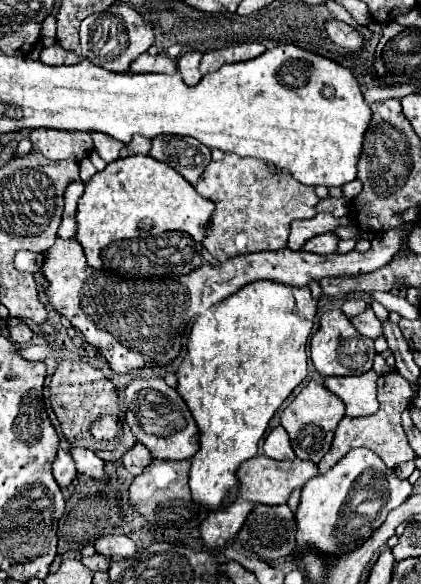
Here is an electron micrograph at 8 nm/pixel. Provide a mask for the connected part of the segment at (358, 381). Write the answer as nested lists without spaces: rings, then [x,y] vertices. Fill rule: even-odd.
[[[374,370],[358,376],[334,376],[326,378],[324,386],[336,394],[346,404],[348,418],[370,416],[378,412],[378,398],[376,398],[376,378]]]

